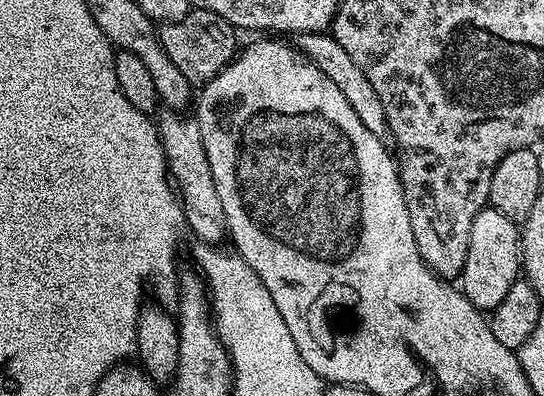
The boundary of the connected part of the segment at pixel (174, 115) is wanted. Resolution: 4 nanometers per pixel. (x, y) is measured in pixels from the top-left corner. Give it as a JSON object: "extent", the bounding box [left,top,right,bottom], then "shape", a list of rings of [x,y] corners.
{"extent":[157,110,228,243],"shape":[[[173,110],[163,112],[159,115],[157,130],[164,150],[165,165],[168,167],[169,177],[177,190],[184,213],[185,225],[189,231],[192,229],[197,243],[223,243],[220,241],[225,241],[228,232],[226,212],[222,208],[222,199],[218,197],[218,188],[214,188],[214,176],[210,172],[210,160],[206,160],[200,125],[193,117],[184,117],[186,115],[183,113]]]}

